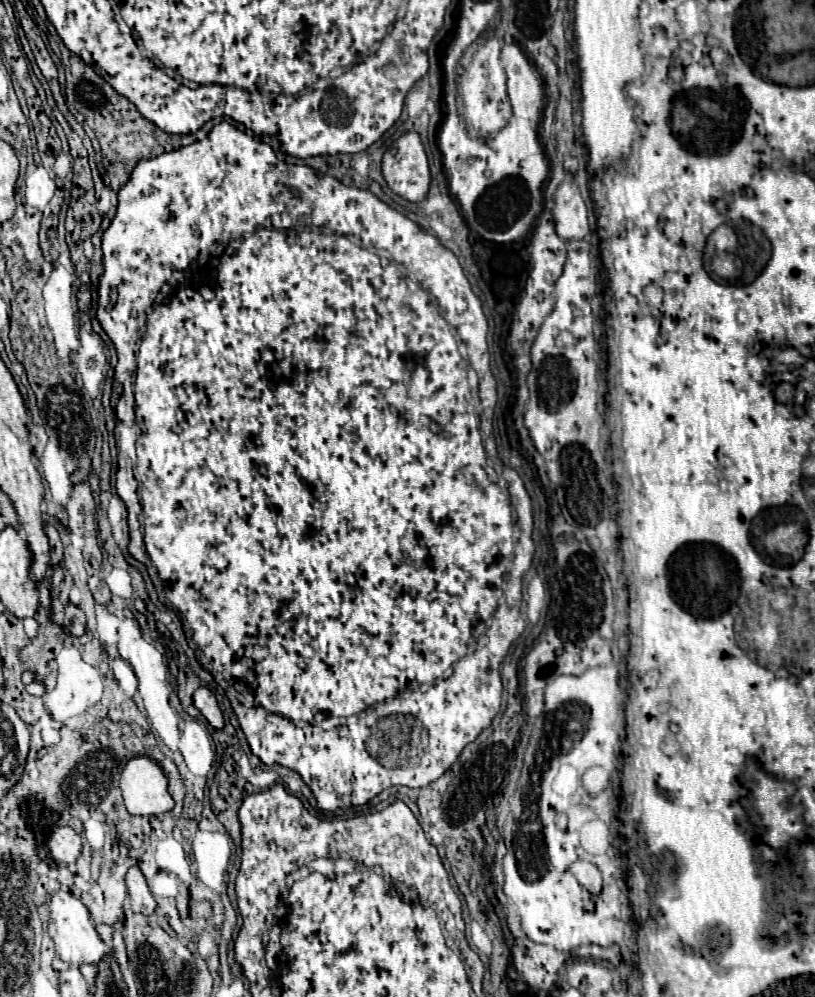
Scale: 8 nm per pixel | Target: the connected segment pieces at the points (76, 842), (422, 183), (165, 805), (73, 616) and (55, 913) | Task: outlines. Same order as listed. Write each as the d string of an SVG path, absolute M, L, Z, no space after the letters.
M62 826L50 830L46 846L48 846L54 862L64 862L64 864L74 862L82 850L78 832L74 832L72 828L62 828Z
M418 132L402 134L382 158L382 176L392 192L420 202L430 186L428 158Z
M148 756L132 758L122 768L120 788L126 808L134 816L160 816L174 808L164 774Z
M66 604L64 612L66 612L66 628L68 628L68 632L72 636L82 636L84 630L86 630L86 614L74 604Z
M54 892L46 904L46 910L48 910L48 918L50 922L54 922L56 926L56 934L54 934L54 944L56 944L56 954L68 962L68 964L98 964L98 960L102 960L112 948L108 944L104 944L98 934L96 934L96 928L90 920L90 914L86 910L86 906L74 898L72 894L68 892Z

